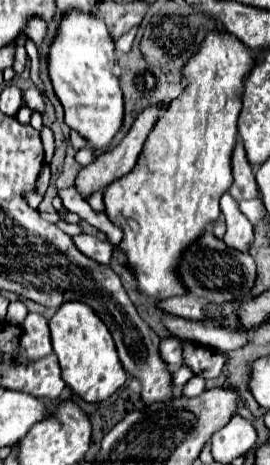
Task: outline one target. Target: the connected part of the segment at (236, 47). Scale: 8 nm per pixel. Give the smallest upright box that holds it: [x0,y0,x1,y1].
[106,31,254,299]

